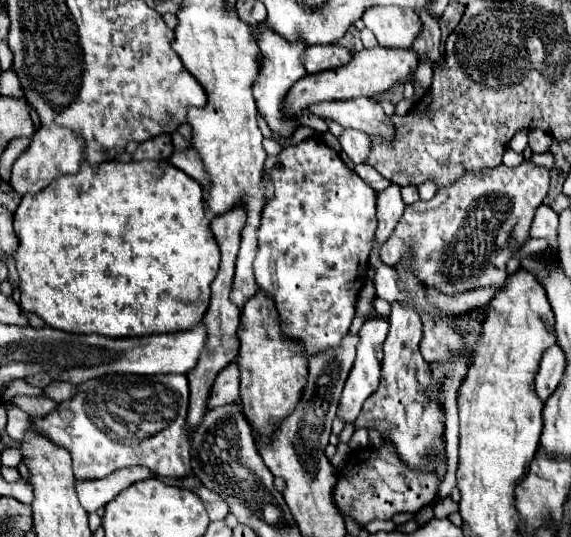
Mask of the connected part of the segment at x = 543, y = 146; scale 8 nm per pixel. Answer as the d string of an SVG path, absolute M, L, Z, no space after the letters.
M531 130L531 132L529 132L529 148L531 148L535 154L547 152L549 146L551 146L551 142L553 142L553 138L551 138L547 132L543 132L543 130Z

